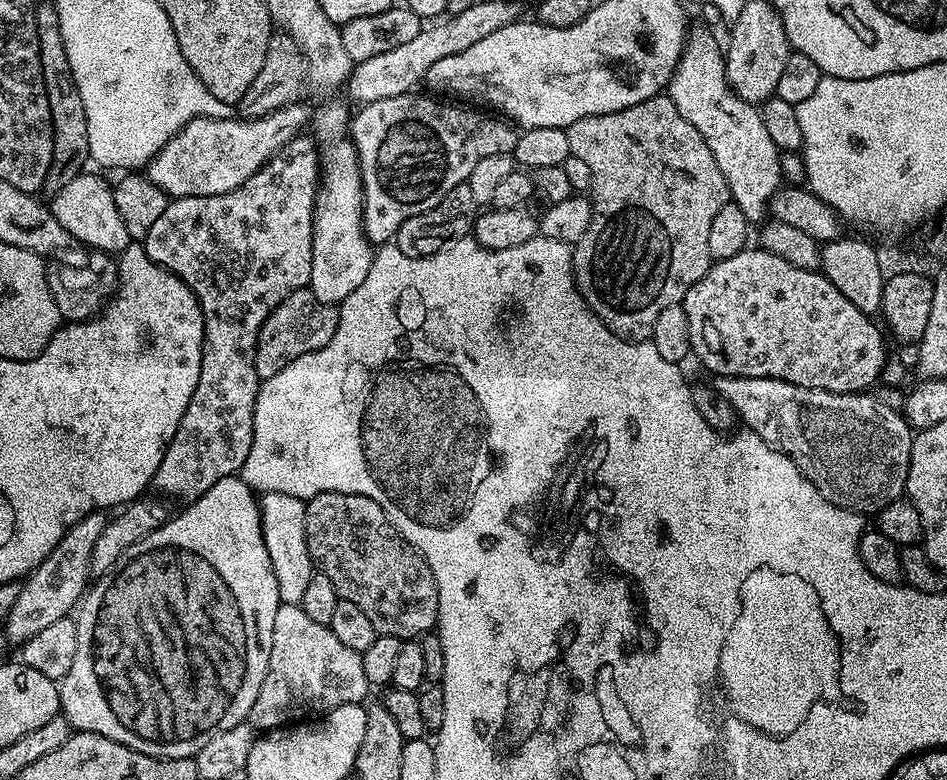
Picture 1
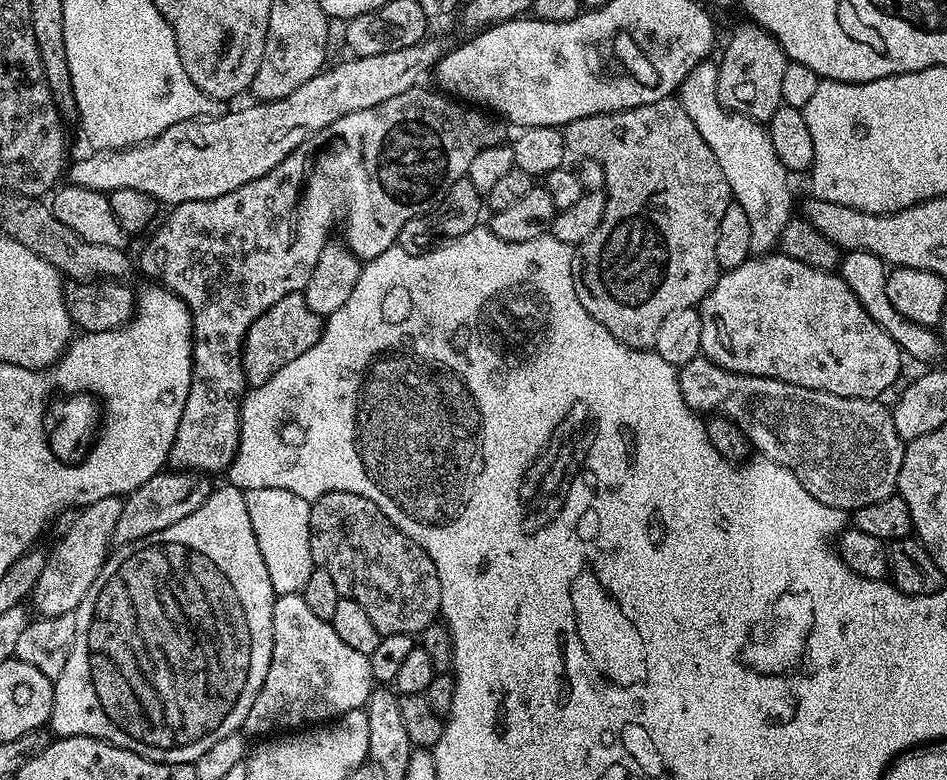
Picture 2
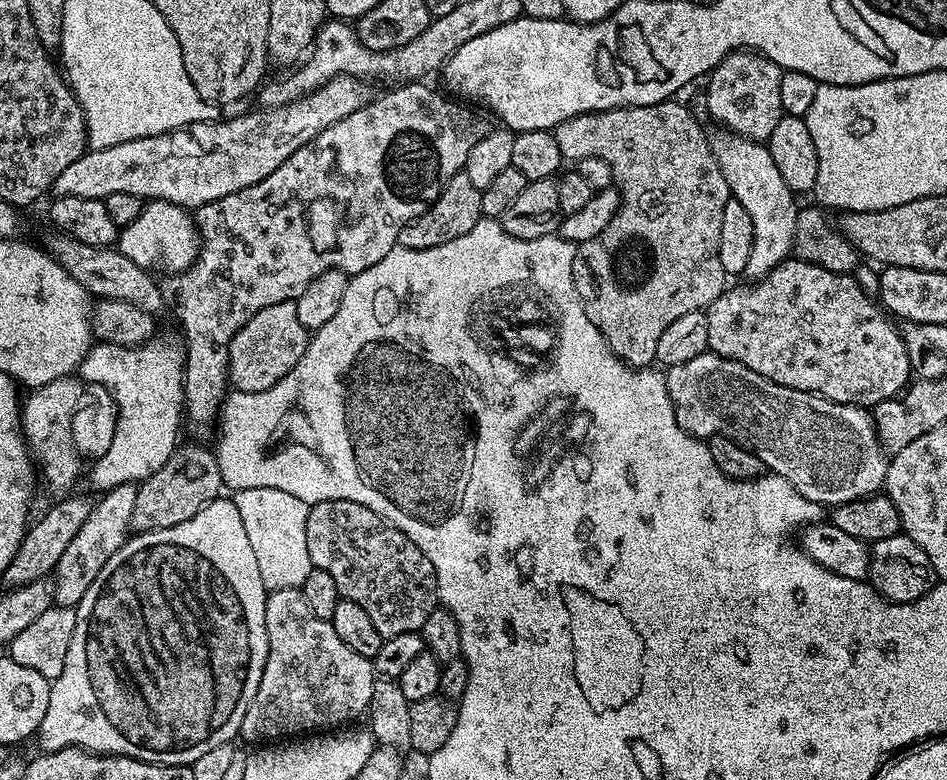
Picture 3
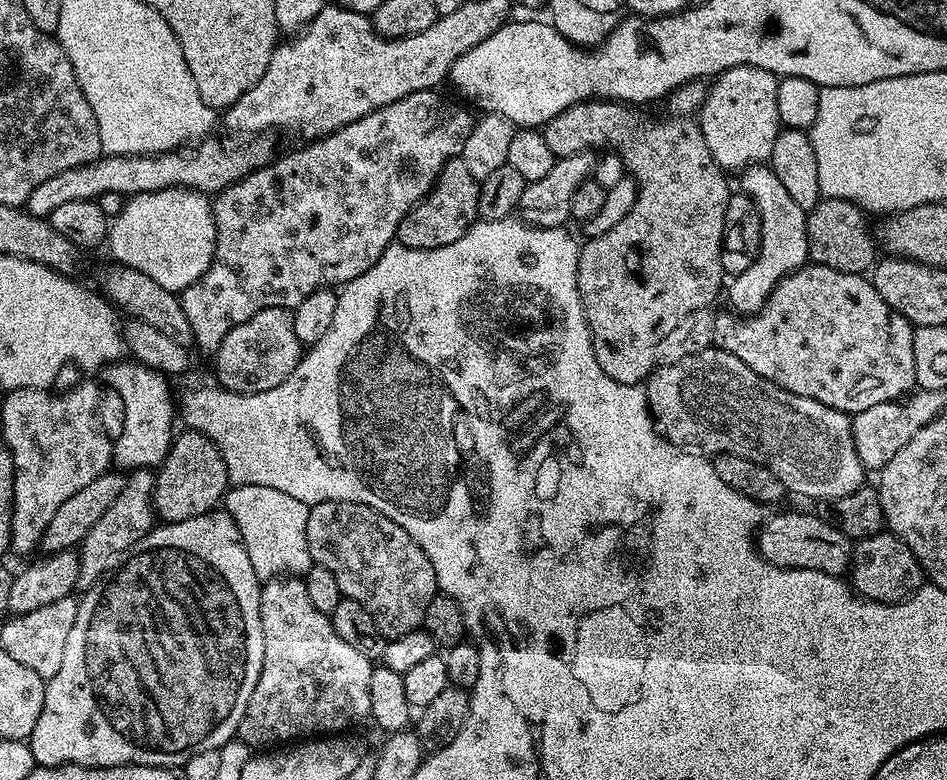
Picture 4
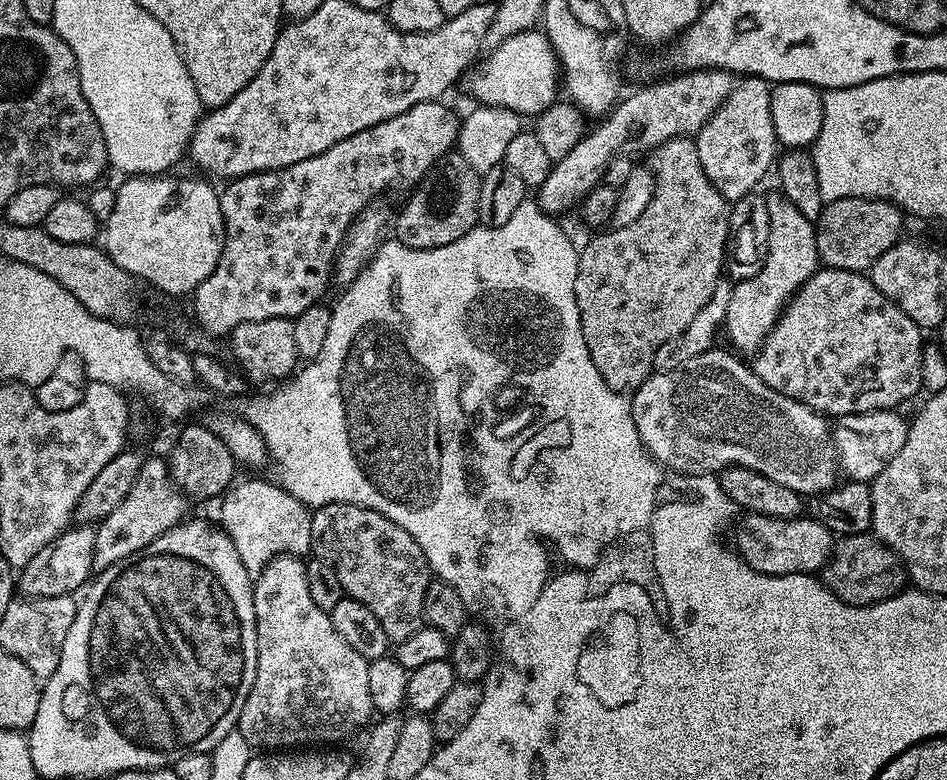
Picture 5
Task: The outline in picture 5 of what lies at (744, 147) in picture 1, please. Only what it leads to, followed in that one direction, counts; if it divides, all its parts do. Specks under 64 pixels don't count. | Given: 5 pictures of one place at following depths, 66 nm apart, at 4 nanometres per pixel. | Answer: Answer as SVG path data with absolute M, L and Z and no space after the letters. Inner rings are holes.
M781 194L768 196L768 209L770 210L770 246L766 250L766 262L762 262L762 270L754 274L754 278L735 281L730 288L730 306L726 310L723 331L728 332L732 339L731 347L737 353L755 353L765 338L770 334L770 330L776 324L776 319L784 311L788 301L795 296L809 278L821 267L820 255L818 254L818 242L816 241L816 226L798 210L797 206L787 200Z

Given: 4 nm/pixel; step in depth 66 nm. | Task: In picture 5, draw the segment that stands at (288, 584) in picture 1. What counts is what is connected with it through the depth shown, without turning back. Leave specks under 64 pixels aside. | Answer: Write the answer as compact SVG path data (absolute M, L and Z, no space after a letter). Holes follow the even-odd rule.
M242 480L232 485L221 499L220 526L234 542L247 572L259 575L276 556L302 558L309 555L312 547L311 509L273 481Z

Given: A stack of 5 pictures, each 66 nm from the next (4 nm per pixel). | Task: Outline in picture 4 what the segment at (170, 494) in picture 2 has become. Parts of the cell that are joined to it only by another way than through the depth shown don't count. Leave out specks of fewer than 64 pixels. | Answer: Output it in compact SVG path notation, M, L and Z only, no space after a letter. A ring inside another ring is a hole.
M184 430L173 439L158 471L152 491L152 510L161 521L177 524L195 516L204 516L213 511L225 499L230 488L226 474L226 462L210 438L201 432Z

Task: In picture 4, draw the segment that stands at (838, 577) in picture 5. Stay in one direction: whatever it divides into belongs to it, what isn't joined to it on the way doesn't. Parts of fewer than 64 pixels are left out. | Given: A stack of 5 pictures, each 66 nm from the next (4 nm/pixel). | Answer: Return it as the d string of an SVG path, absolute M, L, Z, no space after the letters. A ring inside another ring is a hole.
M887 530L861 540L853 547L851 576L850 584L855 595L876 600L878 604L901 604L909 596L917 595L926 583L924 568L918 558L914 558L910 546Z

